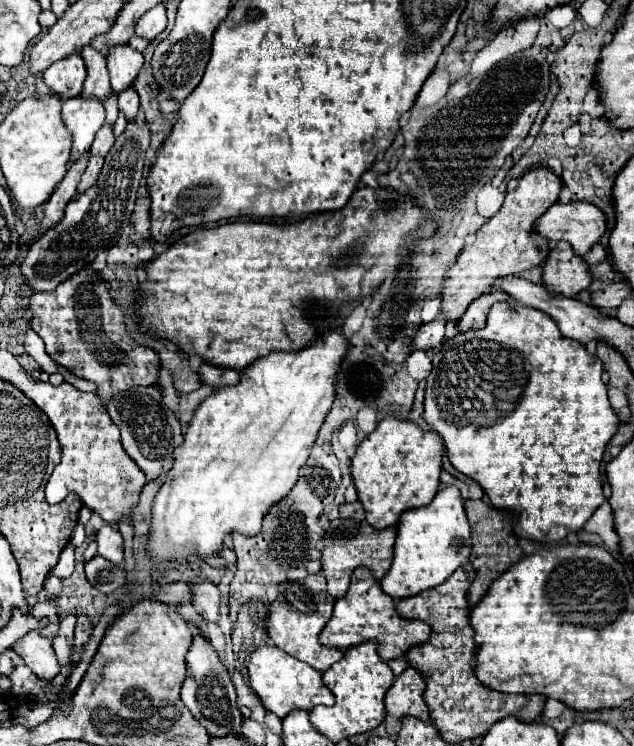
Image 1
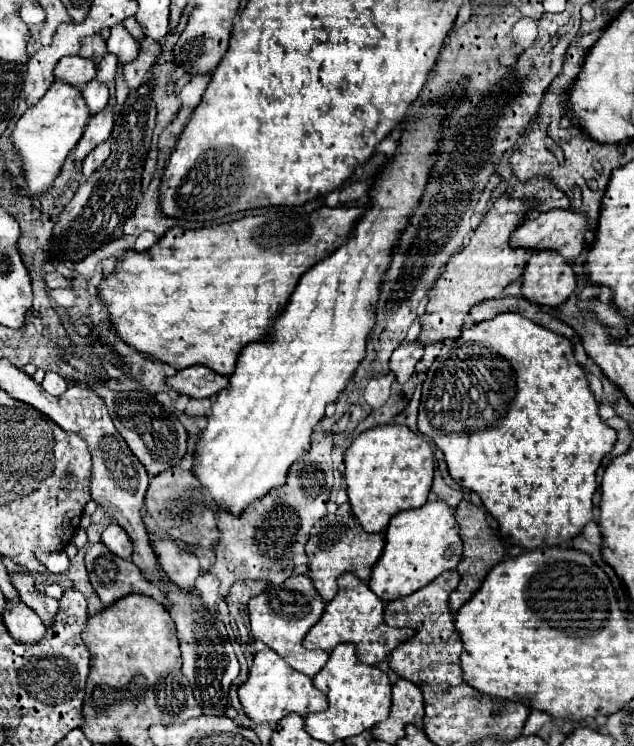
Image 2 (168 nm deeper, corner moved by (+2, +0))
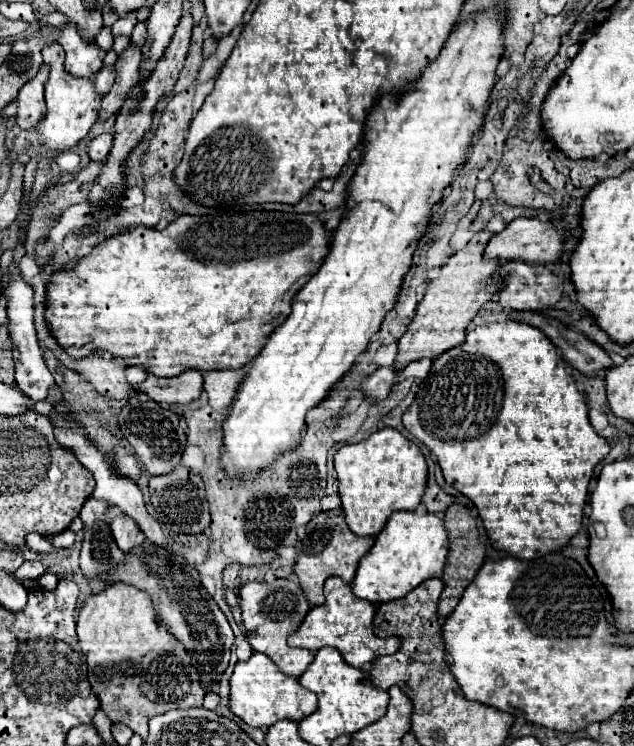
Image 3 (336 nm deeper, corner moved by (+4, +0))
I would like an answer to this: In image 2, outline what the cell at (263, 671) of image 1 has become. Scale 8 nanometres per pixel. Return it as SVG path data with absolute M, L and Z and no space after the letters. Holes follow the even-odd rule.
M264 648L254 656L250 672L248 672L248 680L244 684L240 684L240 688L238 688L238 698L240 698L248 718L252 718L258 724L280 722L290 712L306 716L310 712L320 712L320 710L328 708L326 696L312 684L312 678L308 678L302 672L288 666L284 662L284 658L280 658L270 648Z

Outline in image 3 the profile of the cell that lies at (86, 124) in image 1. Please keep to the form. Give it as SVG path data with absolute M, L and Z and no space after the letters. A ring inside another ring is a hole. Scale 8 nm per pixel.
M112 66L112 68L102 68L102 70L96 74L96 78L94 78L96 92L104 96L104 94L110 90L110 86L114 84L114 78L116 78L116 74L114 74L114 66Z

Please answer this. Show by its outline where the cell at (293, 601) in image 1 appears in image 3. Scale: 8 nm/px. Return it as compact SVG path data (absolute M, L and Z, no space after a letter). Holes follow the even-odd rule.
M274 580L274 582L248 582L240 588L240 612L242 612L242 624L246 628L246 640L252 646L254 652L262 652L270 656L270 660L284 672L286 676L302 676L304 670L314 660L314 654L310 650L302 648L290 648L286 644L286 638L302 624L304 616L310 610L310 604L300 590L300 586L294 580Z

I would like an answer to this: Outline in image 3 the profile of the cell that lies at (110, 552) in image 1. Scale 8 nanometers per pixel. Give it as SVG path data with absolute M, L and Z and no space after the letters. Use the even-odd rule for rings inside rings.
M126 514L114 516L110 528L112 528L112 536L122 552L130 552L134 546L144 542L142 530L138 530L138 524L132 518L126 518Z

